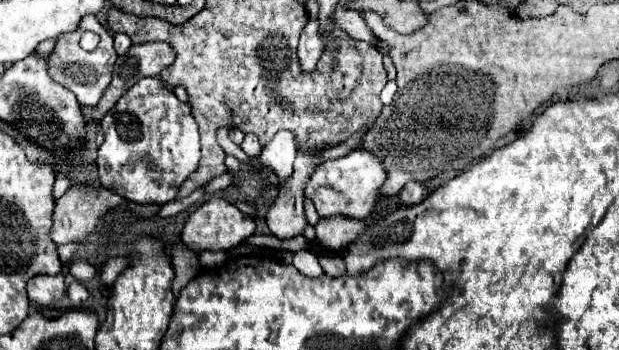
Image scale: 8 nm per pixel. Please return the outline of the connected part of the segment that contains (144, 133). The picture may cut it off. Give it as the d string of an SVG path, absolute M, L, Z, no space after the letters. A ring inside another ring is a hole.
M140 79L102 117L100 127L104 133L96 161L100 183L128 201L164 205L176 197L180 185L198 167L198 125L190 105L178 101L174 91L160 79Z

